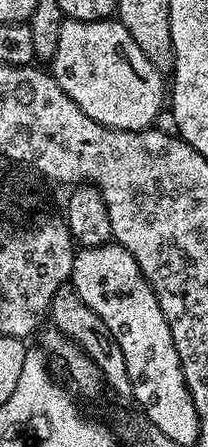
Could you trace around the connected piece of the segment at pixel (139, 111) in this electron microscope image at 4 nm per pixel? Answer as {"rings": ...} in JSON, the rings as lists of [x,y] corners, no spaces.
{"rings":[[[116,18],[99,21],[66,19],[59,29],[59,47],[51,60],[51,74],[57,84],[99,125],[124,131],[148,131],[154,126],[161,102],[167,99],[163,73],[155,69],[131,33]]]}

